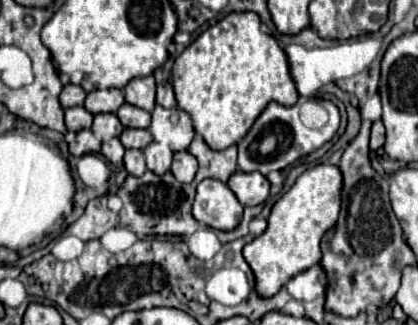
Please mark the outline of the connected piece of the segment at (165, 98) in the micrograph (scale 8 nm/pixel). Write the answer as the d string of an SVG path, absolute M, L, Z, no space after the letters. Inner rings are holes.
M168 82L158 84L156 88L156 104L166 106L166 108L174 108L176 106L176 98L174 98L174 90Z

